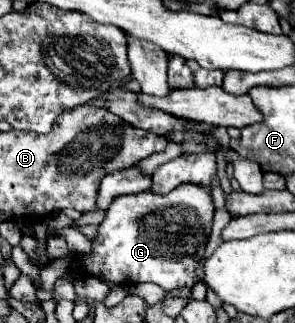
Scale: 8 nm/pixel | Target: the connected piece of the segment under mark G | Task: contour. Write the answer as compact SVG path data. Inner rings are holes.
M182 185L164 197L156 197L156 193L148 191L132 197L116 197L106 209L96 237L90 239L92 249L80 253L80 259L74 257L70 269L78 271L86 267L86 273L114 285L150 281L166 291L192 287L196 283L194 271L212 231L212 217L212 195L204 193L204 189L196 189L196 185Z

